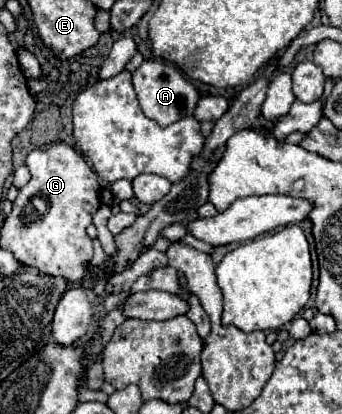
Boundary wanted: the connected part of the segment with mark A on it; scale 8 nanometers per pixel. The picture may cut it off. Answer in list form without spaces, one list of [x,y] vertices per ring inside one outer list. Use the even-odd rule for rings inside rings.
[[[144,61],[134,73],[132,73],[134,89],[140,101],[140,107],[146,117],[154,119],[160,127],[166,127],[174,121],[180,121],[184,117],[190,117],[196,103],[198,103],[198,91],[190,81],[182,77],[182,73],[170,65],[170,63],[160,63],[160,61]]]

